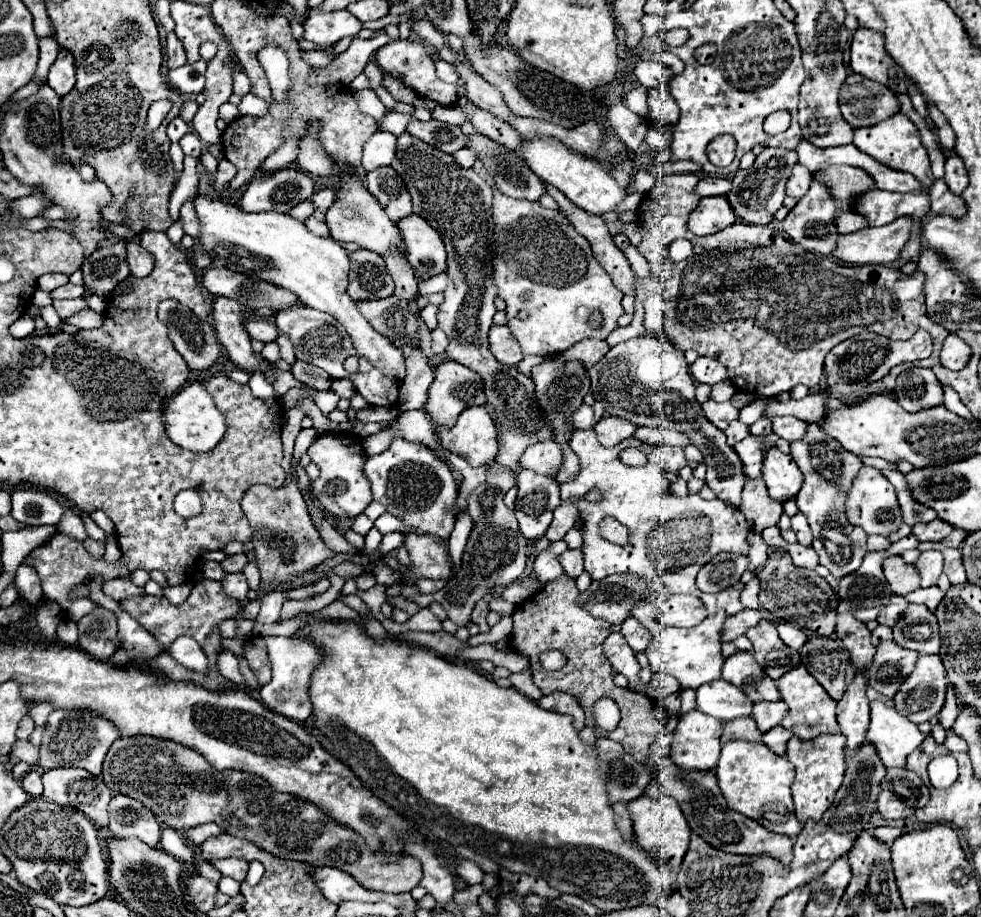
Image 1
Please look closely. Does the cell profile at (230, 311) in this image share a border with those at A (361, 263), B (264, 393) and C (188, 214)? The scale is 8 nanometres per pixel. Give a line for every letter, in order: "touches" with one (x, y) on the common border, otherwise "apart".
A: apart
B: touches (263, 375)
C: apart

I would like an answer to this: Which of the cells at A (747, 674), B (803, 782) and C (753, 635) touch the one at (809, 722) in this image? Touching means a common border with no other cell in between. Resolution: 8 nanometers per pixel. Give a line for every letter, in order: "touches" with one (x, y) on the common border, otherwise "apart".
A: touches (778, 690)
B: touches (815, 736)
C: touches (788, 671)

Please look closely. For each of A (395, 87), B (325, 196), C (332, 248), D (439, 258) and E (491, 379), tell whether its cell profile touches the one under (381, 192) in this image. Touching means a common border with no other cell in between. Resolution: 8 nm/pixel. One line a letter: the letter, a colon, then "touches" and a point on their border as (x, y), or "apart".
A: apart
B: apart
C: apart
D: touches (404, 217)
E: touches (405, 186)

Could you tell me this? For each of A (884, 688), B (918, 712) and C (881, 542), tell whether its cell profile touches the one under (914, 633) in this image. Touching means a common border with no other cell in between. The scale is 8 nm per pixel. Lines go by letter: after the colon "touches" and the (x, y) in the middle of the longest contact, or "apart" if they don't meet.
A: touches (905, 647)
B: touches (928, 654)
C: apart

